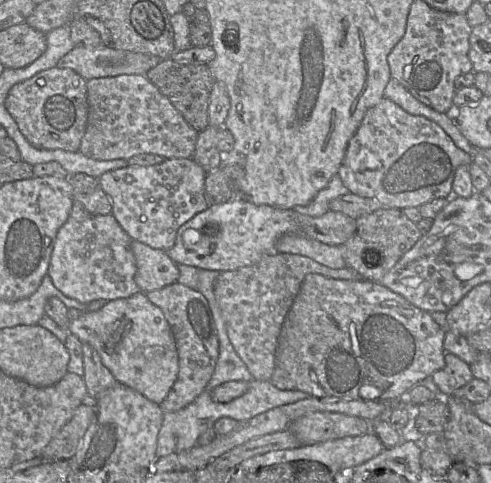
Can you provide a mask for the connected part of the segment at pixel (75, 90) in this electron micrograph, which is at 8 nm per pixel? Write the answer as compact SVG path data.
M57 66L43 70L12 86L4 104L32 146L79 151L87 123L86 80L75 71Z

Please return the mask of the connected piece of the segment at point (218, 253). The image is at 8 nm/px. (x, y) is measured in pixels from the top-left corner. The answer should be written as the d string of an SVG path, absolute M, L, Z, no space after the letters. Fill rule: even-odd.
M241 198L216 205L196 214L177 231L174 246L166 251L176 264L184 264L207 270L232 271L258 263L274 252L277 240L285 234L300 234L327 245L343 245L356 231L356 219L341 212L328 211L322 216L312 217L293 209L281 209L269 205L256 205Z

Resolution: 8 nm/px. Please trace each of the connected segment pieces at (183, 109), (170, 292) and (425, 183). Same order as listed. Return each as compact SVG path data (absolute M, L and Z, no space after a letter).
M166 58L161 59L145 76L198 133L209 125L209 96L216 80L207 64L180 63Z
M179 282L146 293L147 298L159 307L169 323L175 338L178 357L178 377L160 404L164 412L181 410L202 394L209 383L219 356L219 339L216 323L205 296Z
M383 97L377 105L368 109L365 113L357 131L348 143L345 157L338 170L337 176L341 179L349 193L363 198L375 199L383 206L383 208L402 210L409 207L419 208L421 205L438 198L450 199L453 196L452 184L456 170L461 166L468 167L471 163L473 163L472 156L459 149L438 124L423 116L409 114L393 101Z

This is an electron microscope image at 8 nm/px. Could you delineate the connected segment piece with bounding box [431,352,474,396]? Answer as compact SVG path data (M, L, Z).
M446 352L444 359L444 368L433 373L431 378L443 395L451 396L456 389L464 387L474 377L470 365L454 354Z

